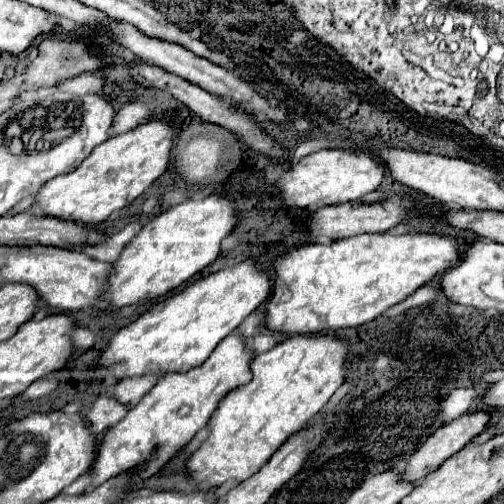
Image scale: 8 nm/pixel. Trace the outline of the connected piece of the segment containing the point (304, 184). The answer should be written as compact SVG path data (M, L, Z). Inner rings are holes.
M323 149L291 165L289 171L283 173L279 189L289 207L315 211L321 203L337 205L365 197L383 183L385 171L385 163L381 163L369 149Z

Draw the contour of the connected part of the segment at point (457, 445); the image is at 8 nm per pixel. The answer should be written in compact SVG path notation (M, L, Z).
M477 409L477 411L463 413L451 423L441 425L407 461L405 467L407 479L419 481L425 475L429 475L429 471L441 467L441 463L449 459L449 455L455 455L473 437L477 437L487 427L489 421L491 421L491 411Z

